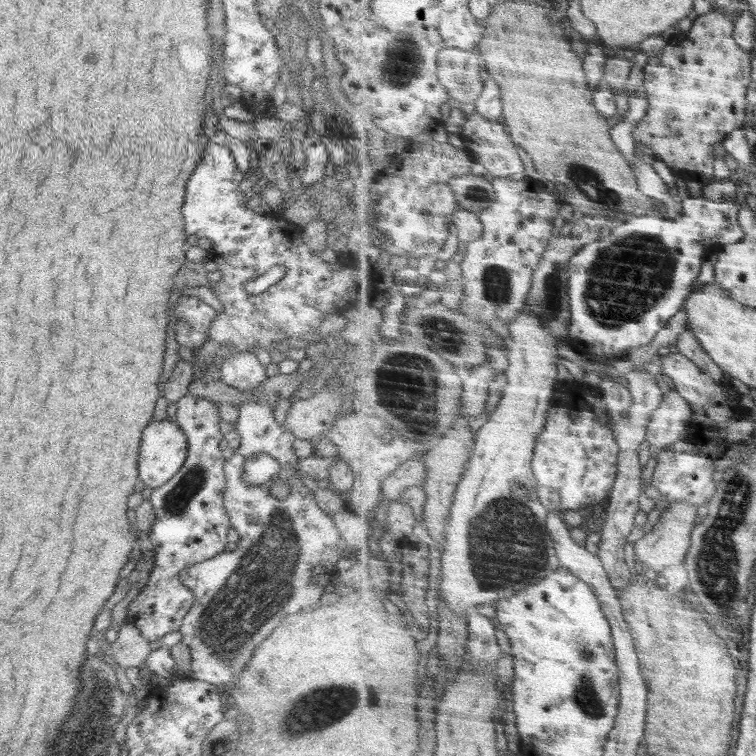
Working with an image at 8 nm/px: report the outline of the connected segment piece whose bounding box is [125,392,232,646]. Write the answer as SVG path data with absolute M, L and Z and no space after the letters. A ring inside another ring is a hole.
M188 392L176 405L173 420L186 435L187 456L180 470L167 483L152 490L150 504L156 519L149 537L154 550L154 566L146 584L130 602L125 619L135 624L154 646L159 645L160 638L180 628L194 603L192 590L180 580L180 571L226 551L229 542L226 535L232 528L223 498L226 490L224 462L228 453L221 451L219 446L223 435L218 425L221 421L217 416L218 404Z

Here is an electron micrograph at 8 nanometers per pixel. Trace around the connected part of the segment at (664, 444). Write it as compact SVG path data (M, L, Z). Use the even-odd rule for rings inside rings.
M676 388L664 395L662 406L655 412L647 440L652 454L658 457L670 444L691 440L694 409L690 401Z

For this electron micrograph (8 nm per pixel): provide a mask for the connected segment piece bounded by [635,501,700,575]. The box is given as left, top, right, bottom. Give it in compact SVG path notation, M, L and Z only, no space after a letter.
M671 502L670 506L664 510L660 522L654 527L651 533L648 533L642 540L635 544L635 555L642 562L644 570L654 570L661 575L666 568L682 564L687 560L688 553L692 546L692 532L696 528L696 518L700 510L694 504L688 502Z

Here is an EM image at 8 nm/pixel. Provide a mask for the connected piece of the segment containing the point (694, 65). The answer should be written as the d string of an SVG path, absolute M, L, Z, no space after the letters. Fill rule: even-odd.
M714 7L709 13L699 16L690 31L670 36L661 56L650 59L645 67L645 88L650 100L650 109L646 118L634 128L636 142L650 147L670 167L675 175L685 181L697 180L704 186L714 182L714 164L716 164L716 144L724 142L734 130L746 124L748 112L748 90L752 82L753 56L735 37L736 18L728 15L724 9ZM720 90L728 90L726 98L732 98L724 106L724 96Z

